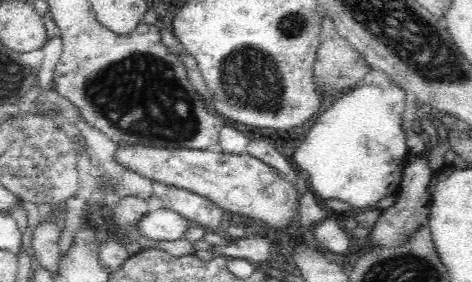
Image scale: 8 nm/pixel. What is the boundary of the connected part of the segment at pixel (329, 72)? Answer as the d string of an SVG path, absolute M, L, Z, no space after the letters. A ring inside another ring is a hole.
M324 16L321 22L321 43L316 51L317 59L315 62L315 77L314 84L318 89L318 94L322 96L322 101L325 96L334 91L340 91L342 89L350 89L350 87L356 87L360 85L370 71L370 66L364 62L361 53L358 53L344 37L341 37L334 26L334 23Z

